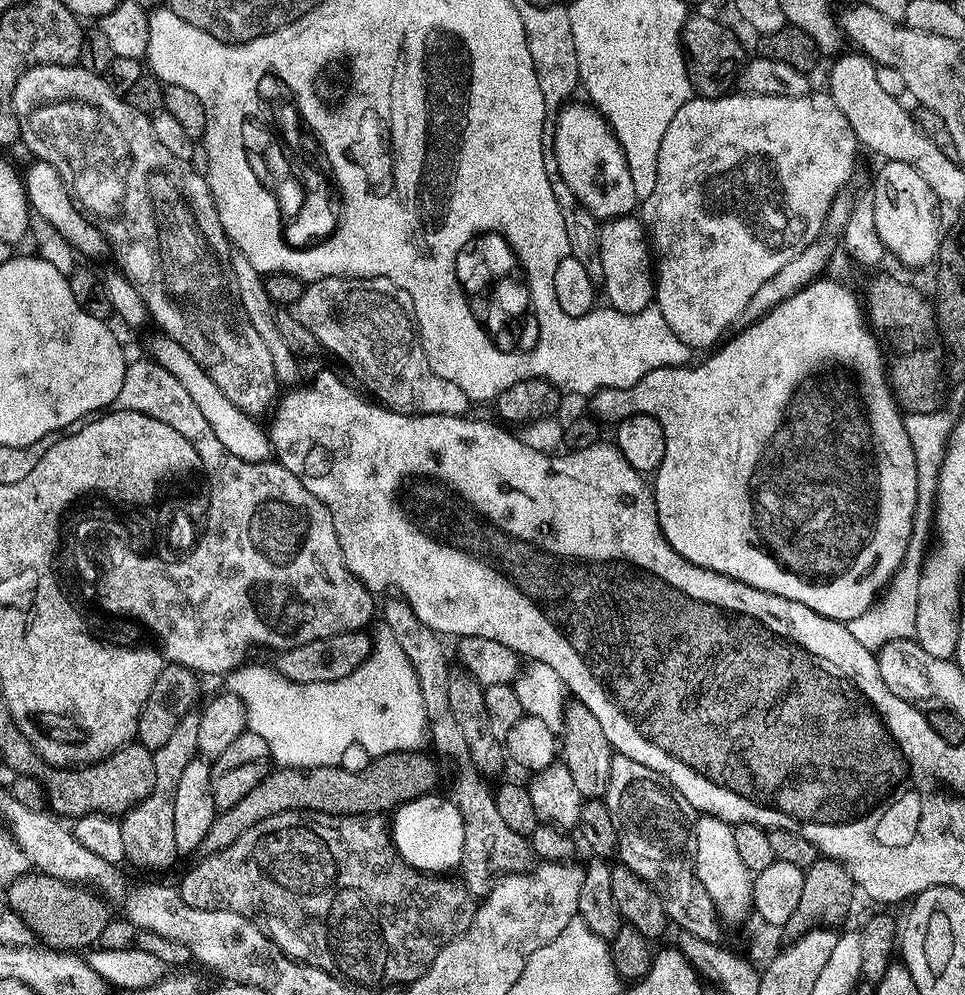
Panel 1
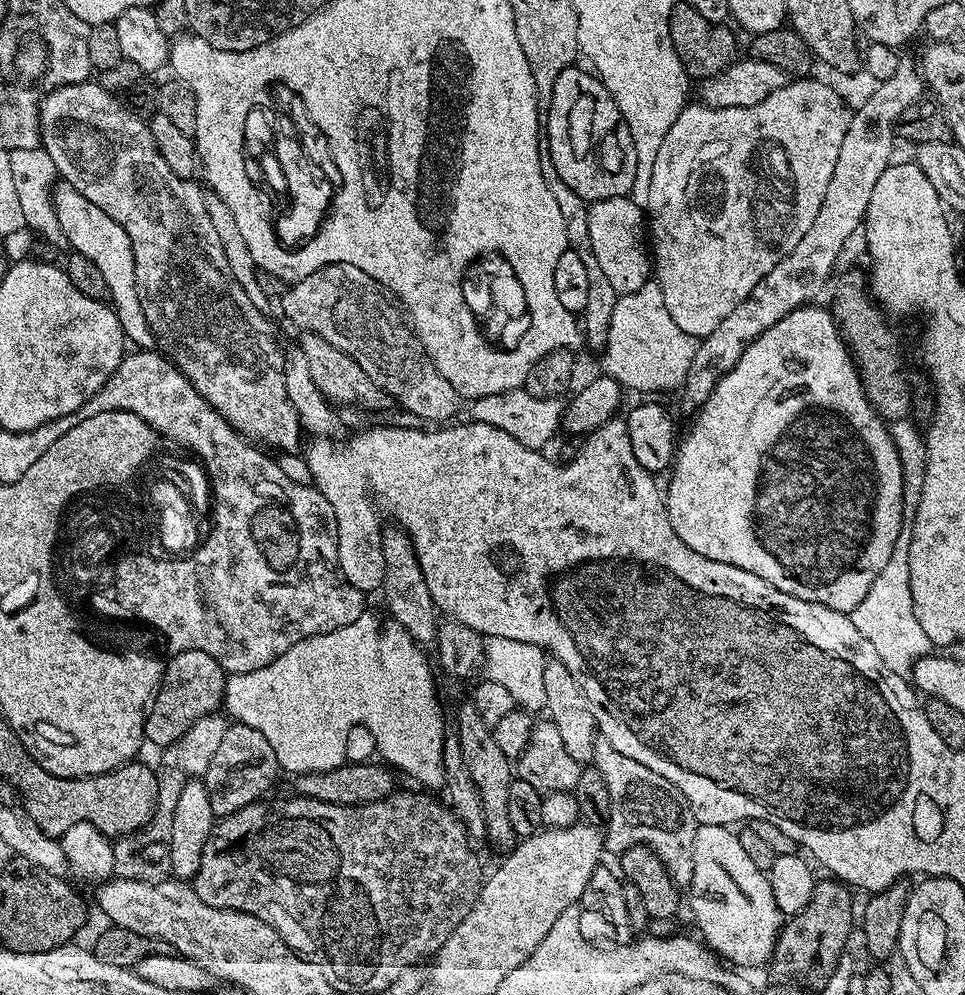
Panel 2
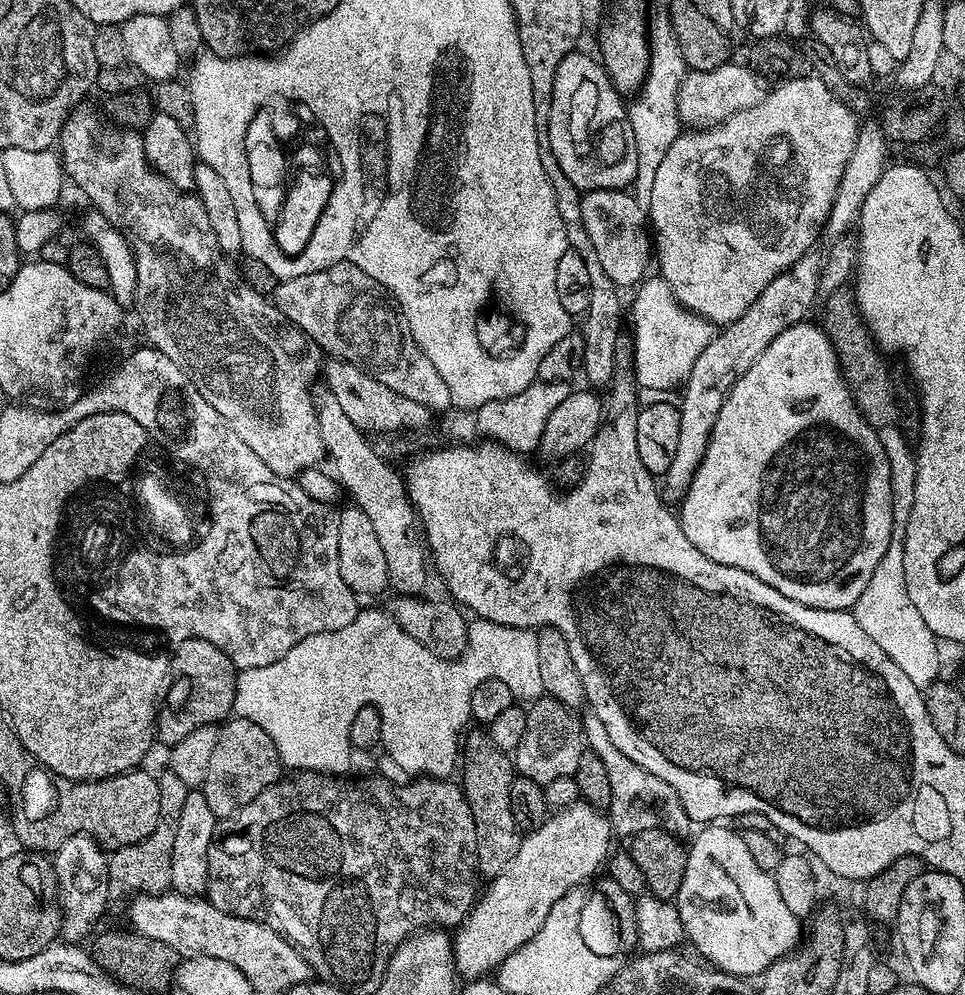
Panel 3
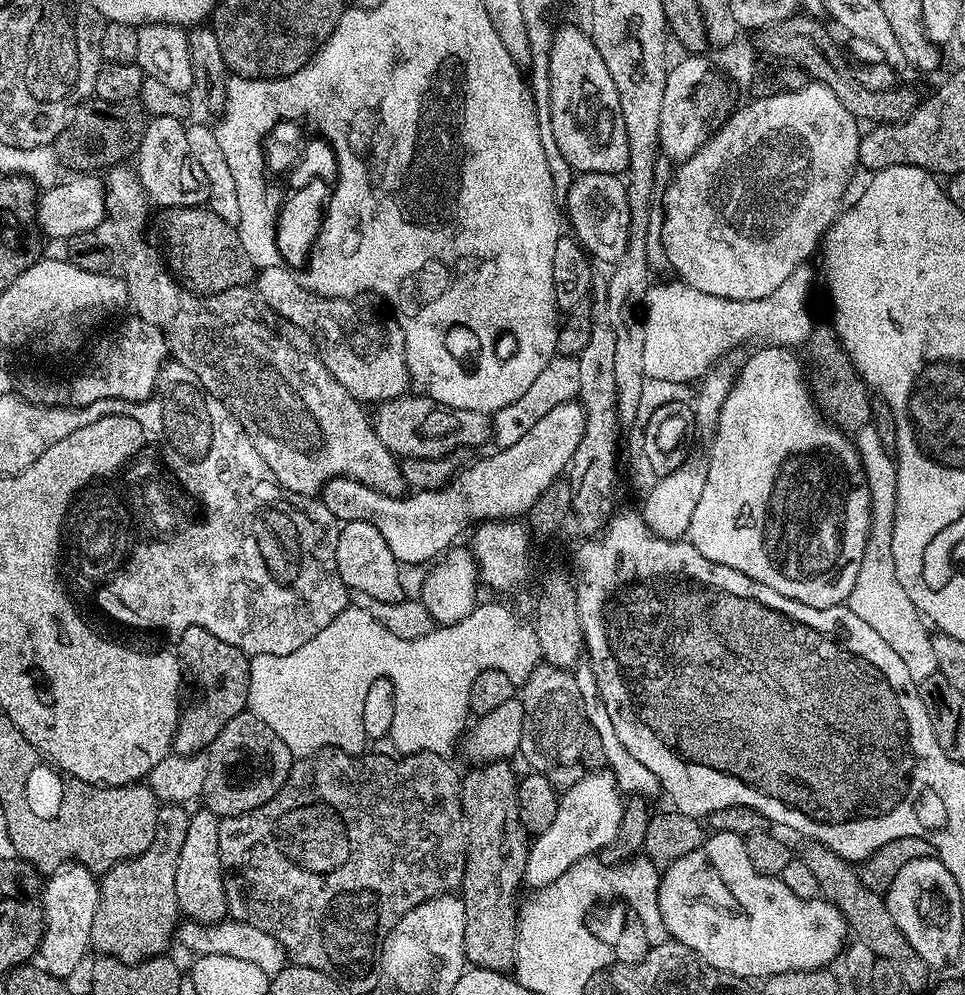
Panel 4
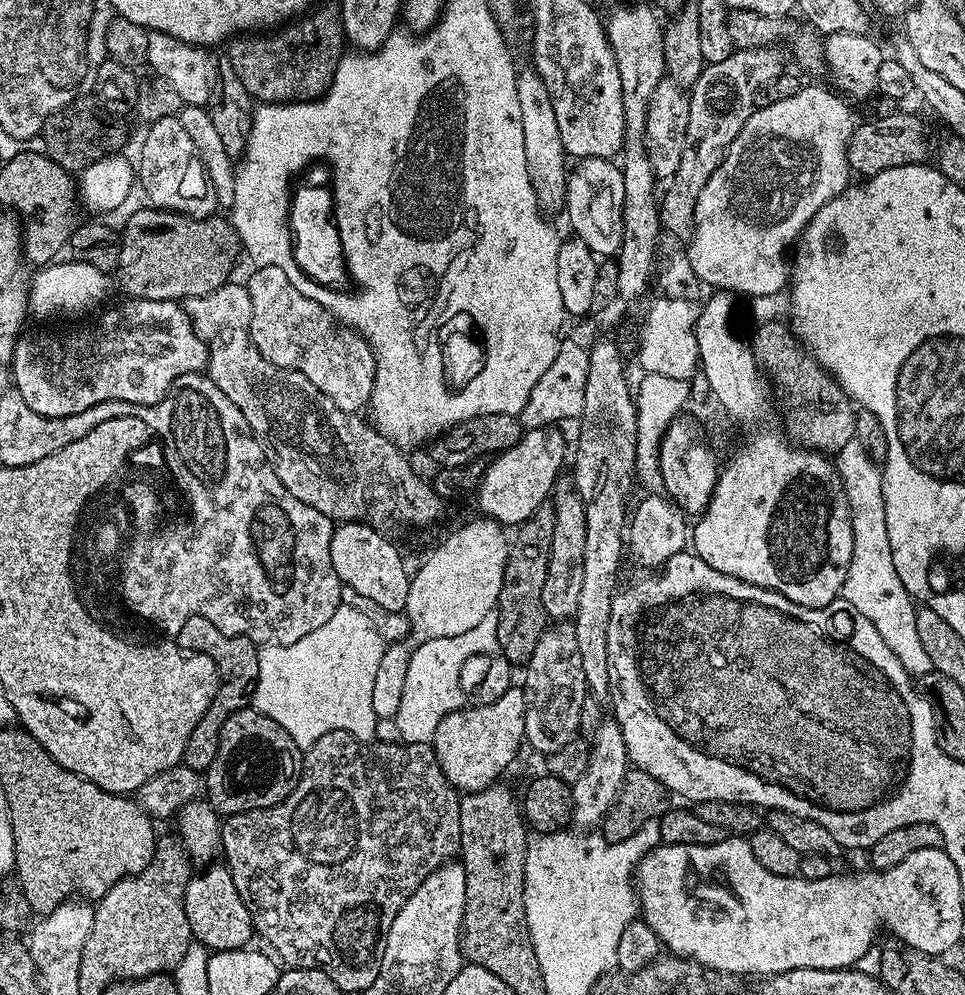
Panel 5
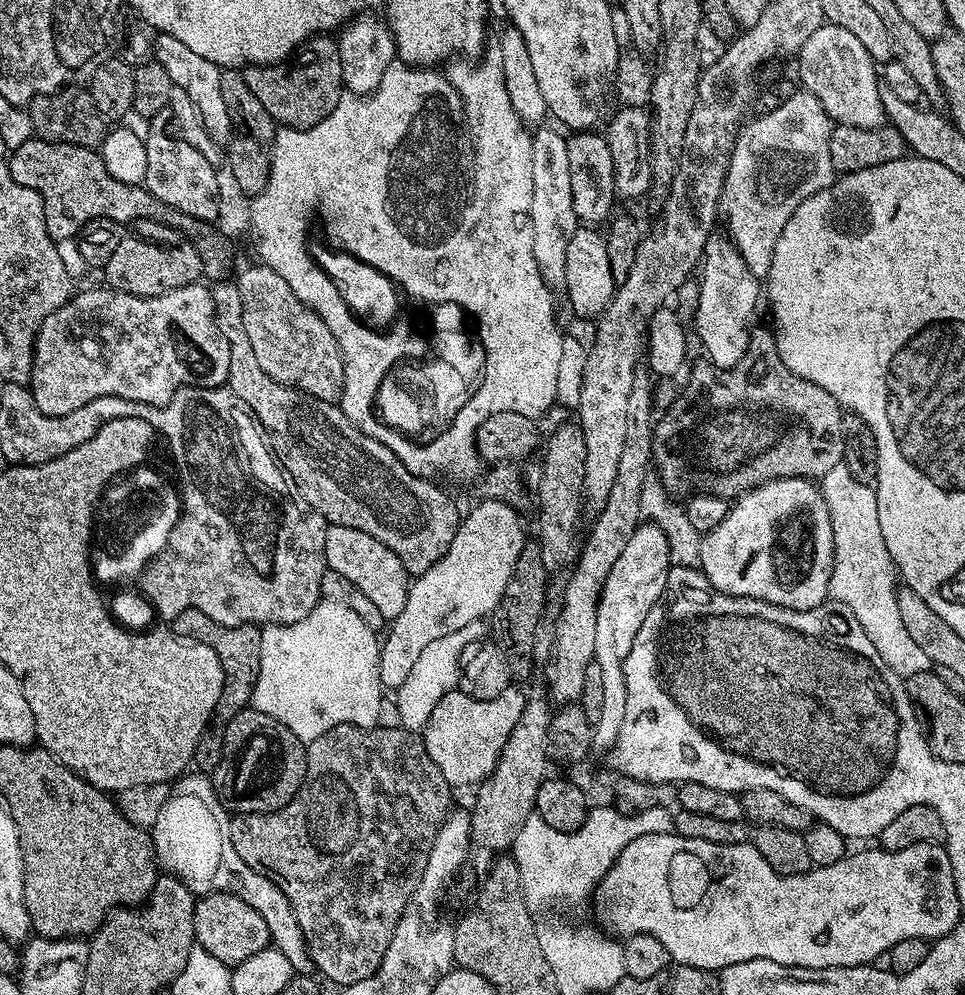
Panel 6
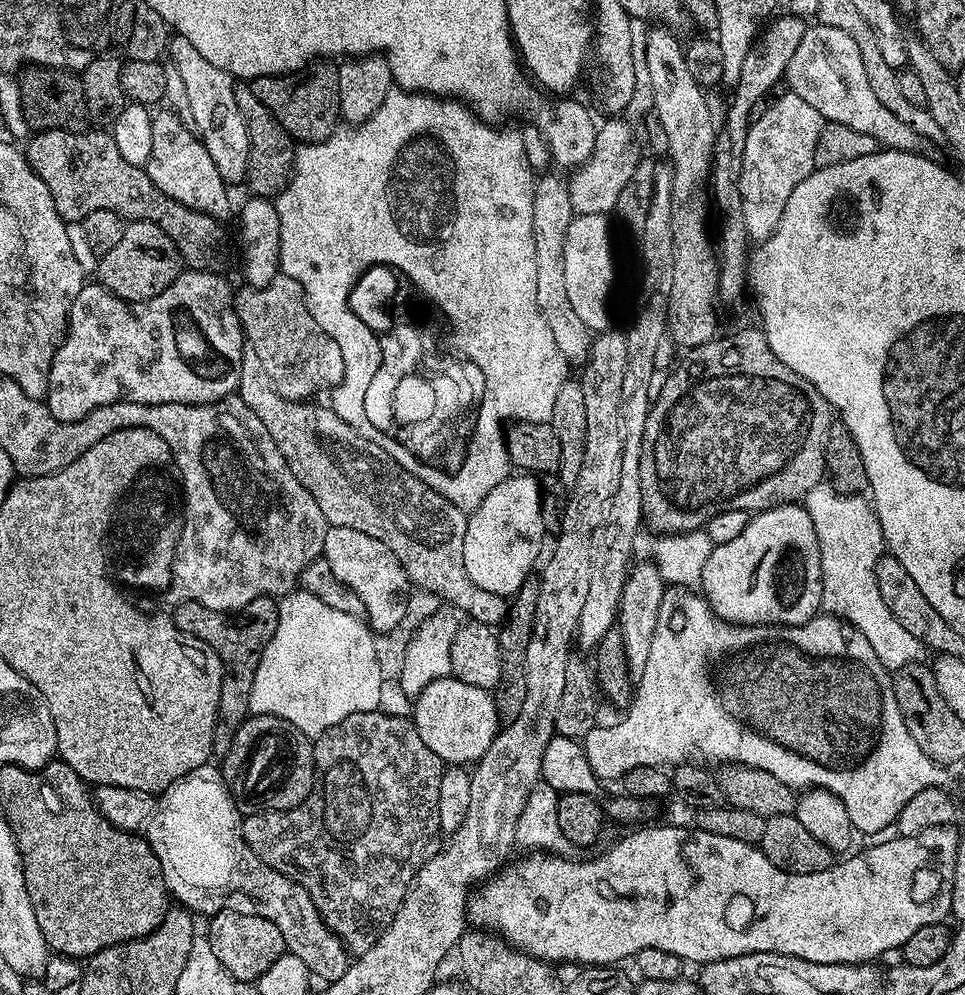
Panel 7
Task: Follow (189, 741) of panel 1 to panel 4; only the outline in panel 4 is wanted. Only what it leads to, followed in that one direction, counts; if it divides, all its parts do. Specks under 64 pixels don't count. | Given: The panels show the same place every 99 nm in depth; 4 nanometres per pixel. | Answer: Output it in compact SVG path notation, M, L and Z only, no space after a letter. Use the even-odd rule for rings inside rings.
M183 804L161 806L152 845L142 854L118 862L99 877L100 901L94 914L91 942L99 955L137 964L169 951L168 943L171 940L173 943L182 916L174 894L174 877L178 870L178 854L186 843L189 815L189 809Z

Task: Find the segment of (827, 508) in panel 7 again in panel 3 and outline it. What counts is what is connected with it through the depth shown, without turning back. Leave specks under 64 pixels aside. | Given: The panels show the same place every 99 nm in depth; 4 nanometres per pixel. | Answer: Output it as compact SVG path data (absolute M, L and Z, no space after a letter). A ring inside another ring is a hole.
M895 423L879 429L882 450L886 452L886 462L890 468L890 486L892 487L892 533L890 546L886 546L886 554L874 566L874 574L870 574L870 582L866 582L866 590L858 594L858 602L854 606L854 615L858 626L870 634L870 639L886 650L886 658L910 678L910 682L920 684L920 668L936 668L940 664L940 648L938 637L932 633L930 626L922 622L922 614L918 614L914 602L910 602L910 590L906 590L906 566L902 566L904 539L906 538L906 522L910 522L910 510L914 506L914 482L916 481L916 458L913 445L896 429Z

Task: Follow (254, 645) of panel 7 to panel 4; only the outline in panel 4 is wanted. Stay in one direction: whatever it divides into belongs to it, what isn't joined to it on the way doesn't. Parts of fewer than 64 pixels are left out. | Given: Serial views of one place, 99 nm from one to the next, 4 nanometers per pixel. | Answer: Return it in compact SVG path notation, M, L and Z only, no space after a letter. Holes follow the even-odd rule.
M190 626L182 630L178 634L178 640L178 655L187 671L196 675L201 692L197 694L196 701L189 708L187 705L180 713L180 721L172 739L172 752L178 756L194 756L209 748L214 738L222 734L222 726L226 726L230 718L247 709L250 657L238 650L238 646L230 646L230 642L214 638L214 634L210 634L210 630L202 630L202 626Z

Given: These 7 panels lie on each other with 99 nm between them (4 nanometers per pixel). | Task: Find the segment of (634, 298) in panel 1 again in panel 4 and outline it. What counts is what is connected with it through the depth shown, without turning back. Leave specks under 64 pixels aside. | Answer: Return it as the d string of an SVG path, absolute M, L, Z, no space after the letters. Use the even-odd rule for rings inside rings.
M581 172L573 179L566 197L566 220L572 223L571 231L593 261L614 266L626 254L630 230L630 206L627 183L617 174L590 174Z

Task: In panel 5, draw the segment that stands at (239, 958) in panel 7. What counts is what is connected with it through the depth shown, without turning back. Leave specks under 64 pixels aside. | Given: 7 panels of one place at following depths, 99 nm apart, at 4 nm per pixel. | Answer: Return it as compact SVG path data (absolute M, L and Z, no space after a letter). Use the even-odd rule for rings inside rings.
M212 862L205 868L208 868L205 872L197 871L189 879L184 891L186 922L190 922L193 941L212 952L243 948L251 941L248 939L254 936L252 909L238 894L238 886L234 886L234 878L228 867Z

